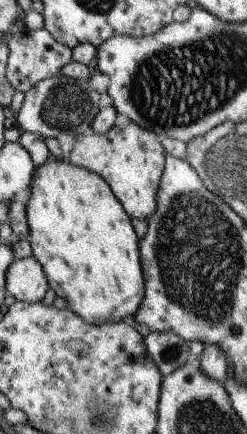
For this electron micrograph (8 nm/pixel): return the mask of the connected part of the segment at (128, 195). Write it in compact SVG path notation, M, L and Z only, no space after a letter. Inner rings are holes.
M136 122L125 126L114 126L105 134L93 132L76 138L76 144L69 154L69 162L99 174L107 186L111 187L119 203L126 208L131 218L148 222L158 206L159 186L162 184L161 172L165 163L165 150L152 130L140 127Z

